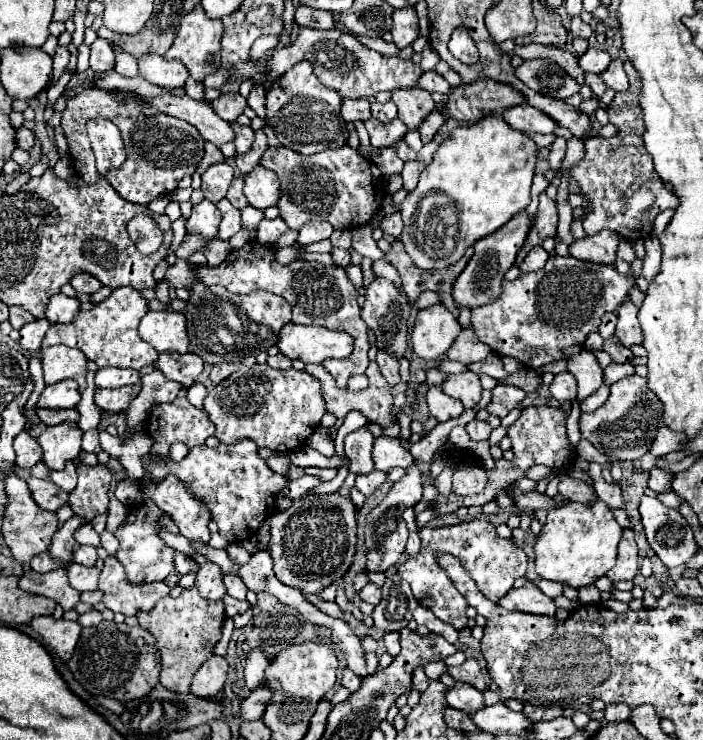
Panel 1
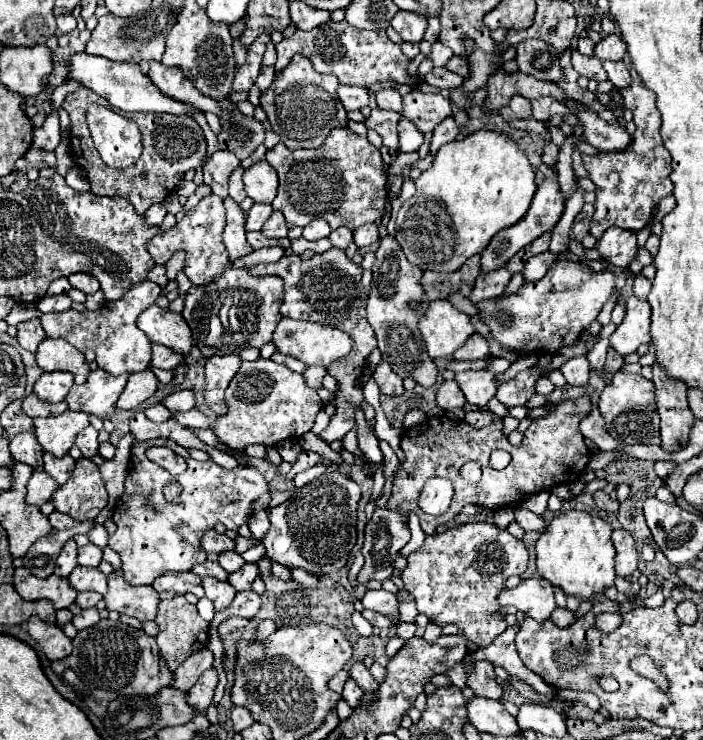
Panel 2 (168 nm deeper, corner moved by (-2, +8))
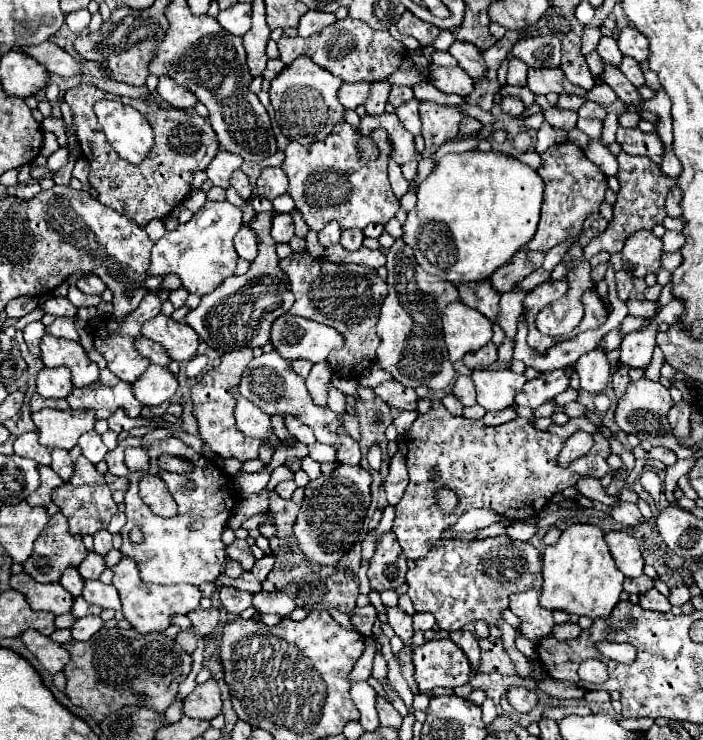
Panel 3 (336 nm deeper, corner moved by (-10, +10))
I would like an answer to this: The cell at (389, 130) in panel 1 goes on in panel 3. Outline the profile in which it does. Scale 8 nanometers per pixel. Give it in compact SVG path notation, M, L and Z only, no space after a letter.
M382 113L382 115L365 114L361 117L360 124L356 128L360 133L360 129L364 129L366 133L371 133L376 128L386 129L392 141L392 159L398 165L404 165L412 159L418 157L416 145L414 145L414 135L410 131L406 131L402 127L401 121L394 113Z

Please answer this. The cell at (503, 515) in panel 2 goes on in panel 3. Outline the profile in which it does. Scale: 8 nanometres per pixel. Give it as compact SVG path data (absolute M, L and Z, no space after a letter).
M494 523L494 525L488 525L488 527L484 527L482 531L478 531L478 533L476 533L476 539L486 539L486 537L504 535L504 531L506 531L506 525L502 525L502 523Z

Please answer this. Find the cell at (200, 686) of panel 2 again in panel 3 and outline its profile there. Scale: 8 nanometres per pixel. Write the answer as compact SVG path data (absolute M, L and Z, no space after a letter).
M208 679L202 685L196 685L196 689L184 699L184 715L194 717L194 719L206 719L212 721L214 717L220 715L222 699L220 699L220 689L214 679Z

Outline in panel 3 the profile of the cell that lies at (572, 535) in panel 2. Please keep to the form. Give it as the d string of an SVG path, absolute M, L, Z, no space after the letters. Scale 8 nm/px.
M570 525L560 541L544 551L540 605L550 611L566 611L570 615L586 615L590 619L608 617L622 593L624 575L616 569L614 559L604 541L604 531L596 525Z

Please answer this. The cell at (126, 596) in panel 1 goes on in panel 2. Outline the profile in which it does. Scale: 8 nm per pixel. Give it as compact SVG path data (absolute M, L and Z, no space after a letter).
M122 569L108 575L108 593L104 595L106 609L132 615L136 619L154 619L160 603L158 591L152 585L134 587L124 581Z

